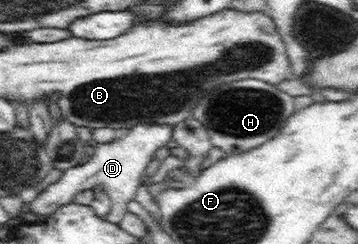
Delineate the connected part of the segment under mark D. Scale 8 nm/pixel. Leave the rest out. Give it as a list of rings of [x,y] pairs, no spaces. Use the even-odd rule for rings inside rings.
[[[138,124],[119,133],[112,143],[96,145],[94,155],[90,160],[85,164],[63,170],[63,176],[57,182],[38,193],[38,196],[31,203],[24,205],[24,214],[33,212],[47,217],[60,206],[72,203],[76,193],[85,189],[102,188],[112,202],[110,213],[106,215],[105,220],[119,225],[122,215],[127,211],[127,203],[134,199],[136,191],[140,187],[140,179],[145,174],[148,163],[153,160],[158,149],[165,147],[168,141],[174,139],[174,128],[175,124]]]

